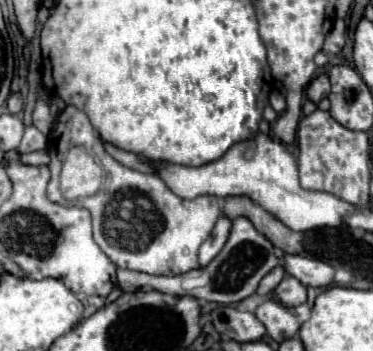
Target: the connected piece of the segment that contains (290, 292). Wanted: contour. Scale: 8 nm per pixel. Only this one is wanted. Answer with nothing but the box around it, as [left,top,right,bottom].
[276,276,306,306]

